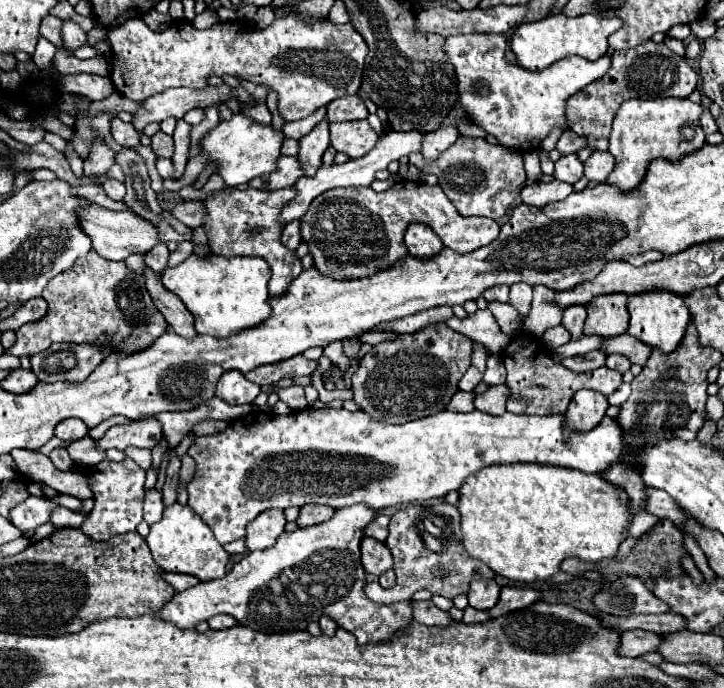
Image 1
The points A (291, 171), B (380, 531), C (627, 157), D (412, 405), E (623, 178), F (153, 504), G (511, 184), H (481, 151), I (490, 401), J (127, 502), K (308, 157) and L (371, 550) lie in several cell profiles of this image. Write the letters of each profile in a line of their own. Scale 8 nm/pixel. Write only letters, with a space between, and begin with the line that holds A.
A
B
C E
D
F
G H
I
J
K
L

